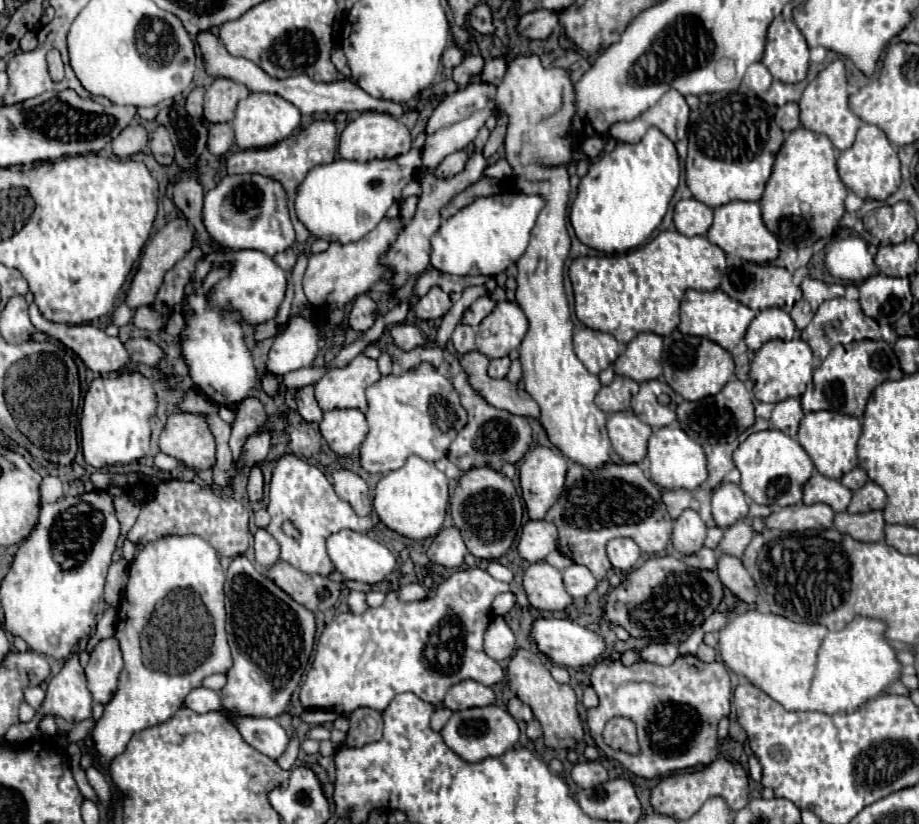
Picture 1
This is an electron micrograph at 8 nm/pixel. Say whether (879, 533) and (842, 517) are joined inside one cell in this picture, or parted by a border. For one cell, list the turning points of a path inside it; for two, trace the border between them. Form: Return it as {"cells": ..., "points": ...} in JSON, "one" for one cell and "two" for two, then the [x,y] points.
{"cells":"one","points":[[863,520]]}

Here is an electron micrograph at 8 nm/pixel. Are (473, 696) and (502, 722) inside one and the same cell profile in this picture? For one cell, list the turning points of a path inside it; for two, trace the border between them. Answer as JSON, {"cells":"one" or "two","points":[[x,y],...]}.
{"cells":"two","points":[[452,713],[460,712],[461,710],[470,710],[471,708],[484,708],[485,706],[492,706],[498,703]]}

